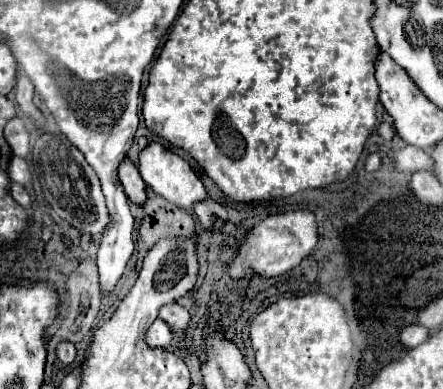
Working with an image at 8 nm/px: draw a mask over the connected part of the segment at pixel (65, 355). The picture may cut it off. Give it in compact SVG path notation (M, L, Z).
M61 341L59 343L59 347L57 347L57 357L65 363L65 365L69 365L69 363L73 363L75 361L75 345L71 343L71 341Z

